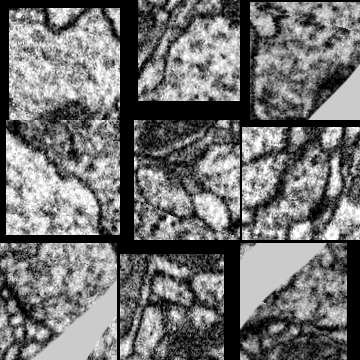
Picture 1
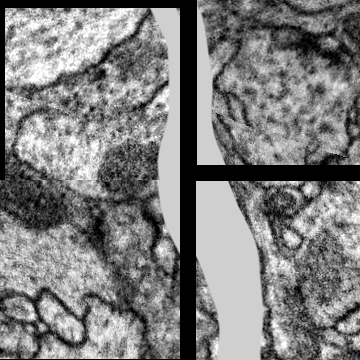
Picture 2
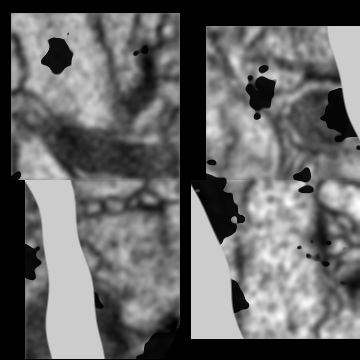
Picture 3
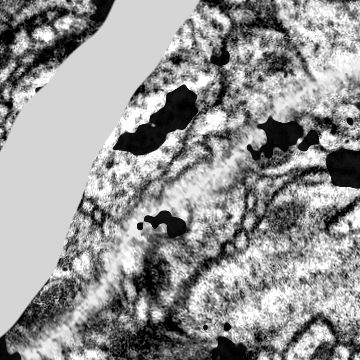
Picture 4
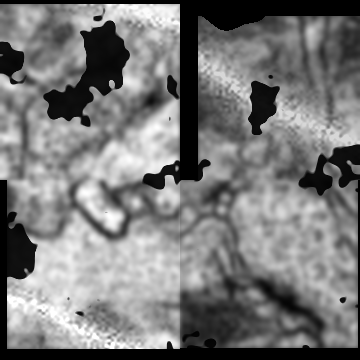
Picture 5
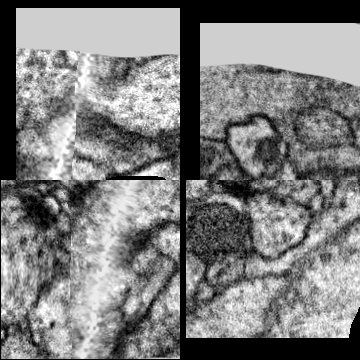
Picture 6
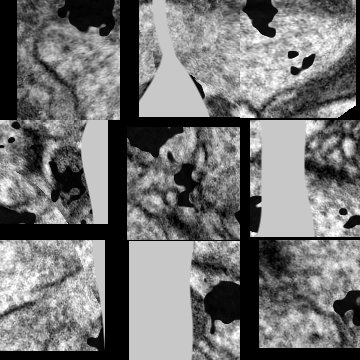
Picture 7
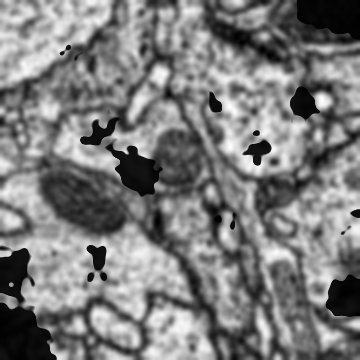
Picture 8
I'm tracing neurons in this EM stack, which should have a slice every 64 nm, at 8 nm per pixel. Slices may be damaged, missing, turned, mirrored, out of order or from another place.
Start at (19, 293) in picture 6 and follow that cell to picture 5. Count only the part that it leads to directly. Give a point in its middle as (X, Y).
(189, 263)

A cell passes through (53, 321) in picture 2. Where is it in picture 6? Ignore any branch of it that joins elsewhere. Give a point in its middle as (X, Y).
(257, 147)

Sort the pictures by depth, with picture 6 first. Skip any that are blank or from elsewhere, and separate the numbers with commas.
6, 7, 3, 4, 5, 1, 8, 2

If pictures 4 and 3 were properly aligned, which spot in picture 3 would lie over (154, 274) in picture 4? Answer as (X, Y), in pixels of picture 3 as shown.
(138, 96)

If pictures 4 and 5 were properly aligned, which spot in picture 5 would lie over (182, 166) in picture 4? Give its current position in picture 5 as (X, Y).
(348, 211)

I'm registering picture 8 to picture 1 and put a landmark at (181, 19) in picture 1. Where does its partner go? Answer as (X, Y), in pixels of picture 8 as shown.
(222, 172)

